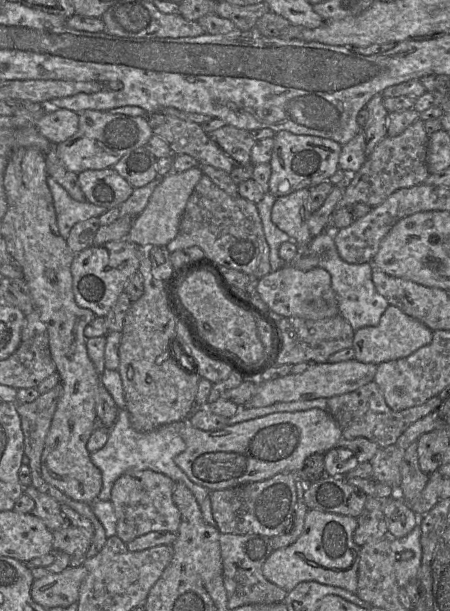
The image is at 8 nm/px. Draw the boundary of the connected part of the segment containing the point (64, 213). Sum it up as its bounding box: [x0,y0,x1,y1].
[47,176,108,239]

